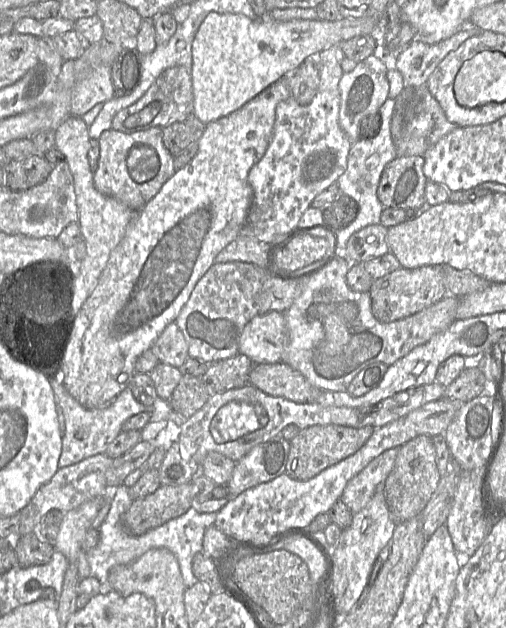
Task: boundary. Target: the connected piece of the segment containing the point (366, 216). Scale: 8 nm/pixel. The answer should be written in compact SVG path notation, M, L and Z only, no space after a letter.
M388 95L388 98L379 110L381 117L380 132L374 138L361 139L351 144L346 170L336 182L340 191L352 197L359 205L359 212L354 222L347 228L338 231L338 248L343 255L347 242L354 233L366 226L380 224L380 216L384 206L378 199L377 189L384 168L397 157L396 146L390 130L395 105L396 101Z

